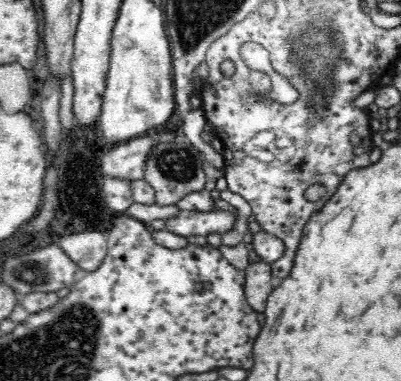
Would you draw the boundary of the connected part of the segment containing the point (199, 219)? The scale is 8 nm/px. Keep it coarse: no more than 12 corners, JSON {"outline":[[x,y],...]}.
{"outline":[[218,198],[210,211],[181,211],[164,230],[188,238],[225,234],[236,213]]}

